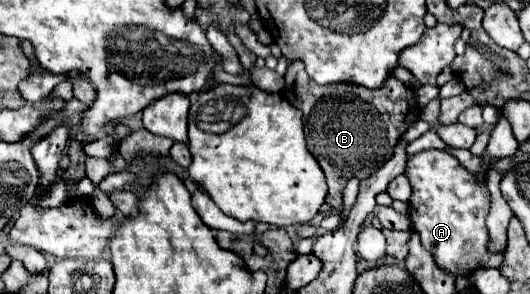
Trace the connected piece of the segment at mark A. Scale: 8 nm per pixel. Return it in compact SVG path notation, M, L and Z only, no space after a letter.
M423 150L409 162L405 176L413 186L411 224L419 234L421 244L437 260L437 266L451 272L455 278L467 278L479 268L501 268L505 254L491 252L491 236L485 218L491 208L491 192L485 182L463 168L447 150Z

